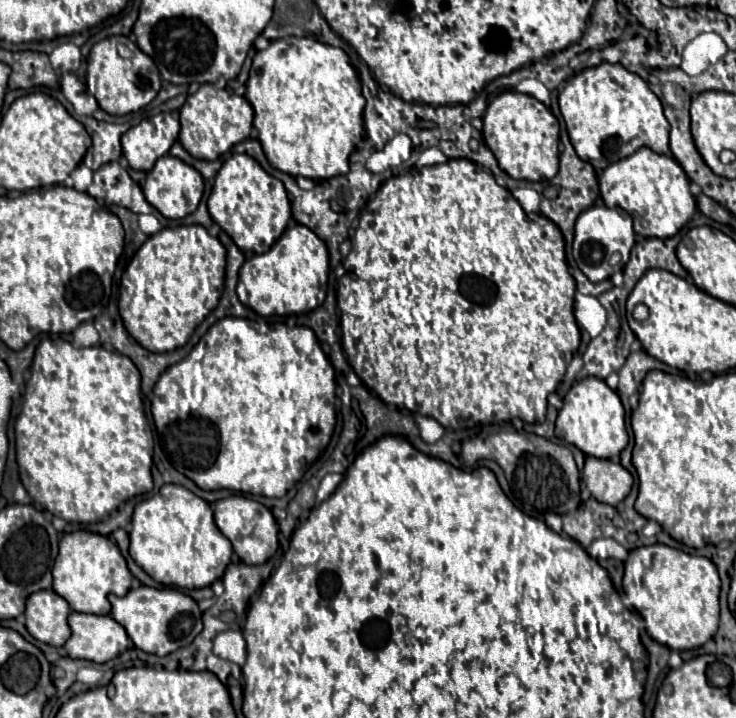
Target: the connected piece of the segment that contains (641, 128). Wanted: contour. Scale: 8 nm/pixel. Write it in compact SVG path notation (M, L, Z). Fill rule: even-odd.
M600 62L598 66L584 68L566 82L558 102L576 154L582 160L588 160L598 172L642 146L648 146L658 154L670 150L670 124L662 112L662 102L648 88L646 80L626 70L622 64Z

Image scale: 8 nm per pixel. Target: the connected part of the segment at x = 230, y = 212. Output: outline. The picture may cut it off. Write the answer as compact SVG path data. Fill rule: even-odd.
M232 154L216 174L216 182L208 198L208 212L242 252L260 254L268 252L288 226L290 198L284 184L270 176L252 156ZM280 204L288 204L288 216L280 216L280 212L284 212L284 206Z

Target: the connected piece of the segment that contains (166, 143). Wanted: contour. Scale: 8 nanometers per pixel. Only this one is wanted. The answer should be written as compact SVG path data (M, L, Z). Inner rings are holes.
M170 112L146 118L122 136L122 154L130 168L150 172L156 160L168 154L170 146L178 140L178 132L180 122Z

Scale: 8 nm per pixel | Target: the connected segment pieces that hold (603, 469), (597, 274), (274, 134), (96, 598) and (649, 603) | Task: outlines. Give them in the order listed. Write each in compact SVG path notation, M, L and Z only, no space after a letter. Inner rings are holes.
M592 456L586 458L582 480L598 502L610 506L618 506L628 496L634 484L632 474L620 462L592 458Z
M590 206L586 208L574 226L574 244L572 244L572 256L578 264L578 268L588 276L590 282L602 282L612 276L616 270L610 266L610 256L614 252L622 254L622 264L628 262L630 250L636 242L636 232L632 230L632 218L628 212L620 208L608 208L608 206Z
M282 38L282 40L272 40L270 46L266 50L256 52L254 60L252 60L252 68L250 68L250 77L246 82L246 100L252 104L254 108L254 126L258 130L258 140L264 148L264 154L268 158L268 162L278 168L280 172L286 172L290 176L306 176L312 180L322 180L322 178L332 178L338 174L346 174L348 172L348 156L354 150L356 142L362 138L364 132L364 120L362 120L362 112L364 112L364 98L362 98L362 90L360 90L360 80L356 70L352 68L346 52L342 48L334 48L328 46L324 42L318 42L314 38Z
M76 530L62 536L52 576L54 576L52 590L60 594L64 600L68 600L72 610L92 614L110 614L108 594L112 592L116 596L124 596L124 592L128 592L132 584L132 574L116 542L110 540L108 536L88 530Z
M666 544L640 546L626 560L624 592L644 618L648 634L672 650L700 648L718 630L720 578L714 562L704 556L692 556Z

